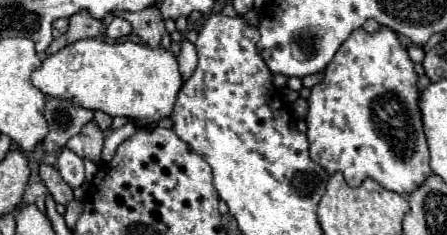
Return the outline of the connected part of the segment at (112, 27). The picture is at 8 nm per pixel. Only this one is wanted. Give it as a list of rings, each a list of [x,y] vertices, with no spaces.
[[[114,16],[114,20],[106,26],[106,38],[108,38],[108,40],[120,40],[120,38],[128,36],[130,32],[132,32],[132,26],[130,26],[126,20],[116,18],[116,16]]]

